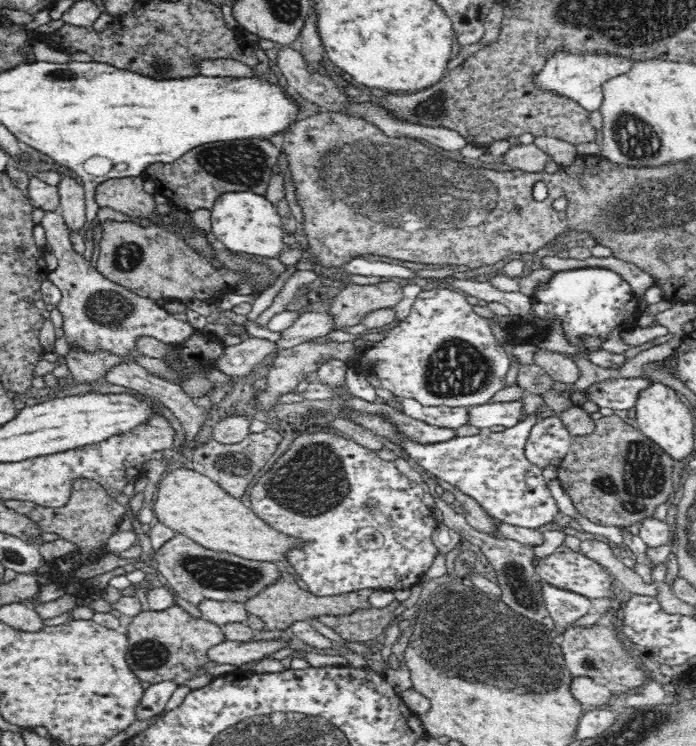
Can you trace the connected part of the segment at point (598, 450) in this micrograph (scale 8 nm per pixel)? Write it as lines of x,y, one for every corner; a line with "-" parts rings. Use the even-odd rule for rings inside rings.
618,415
600,417
593,420
594,430
590,434
572,437
570,452
557,466
557,479
562,489
570,495
574,505
592,523
602,526
629,527
641,523
652,516
655,509
672,492
672,458
656,442
650,440
640,429
627,424

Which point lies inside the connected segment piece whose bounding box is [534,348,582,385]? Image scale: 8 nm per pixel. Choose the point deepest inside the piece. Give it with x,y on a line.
564,370

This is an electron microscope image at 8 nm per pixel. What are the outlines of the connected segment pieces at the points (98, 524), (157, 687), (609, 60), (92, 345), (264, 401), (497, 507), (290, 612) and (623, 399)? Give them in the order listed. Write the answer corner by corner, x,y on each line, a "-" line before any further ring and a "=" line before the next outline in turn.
79,479
74,482
70,501
63,508
45,508
34,505
34,502
14,500
6,501
5,506
36,522
41,527
42,533
56,533
61,538
78,545
79,551
52,562
52,566
48,570
50,580
56,581
56,584
62,588
78,579
74,575
78,568
92,564
99,558
93,555
91,550
93,548
100,549
106,545
106,541
114,534
112,533
114,526
120,522
122,515
125,515
125,510
120,506
115,496
108,496
101,484
87,479
=
168,680
151,684
143,690
137,705
134,707
135,720
148,720
162,711
177,686
=
558,46
544,57
544,66
530,76
533,88
540,92
549,92
552,96
561,96
575,102
584,110
592,112
599,110
603,101
601,88
610,78
624,74
630,70
632,61
628,57
616,55
608,51
584,49
583,51
570,51
568,46
=
47,211
41,220
49,250
58,260
56,269
49,271
47,278
60,289
61,299
56,305
63,316
64,336
69,343
82,345
84,349
106,349
122,355
134,348
137,336
152,336
166,344
183,341
195,331
188,322
172,317
161,302
144,298
131,290
107,280
98,270
91,267
84,257
78,255
68,239
68,227
58,211
=
346,341
344,343
326,343
314,344
302,342
292,348
280,348
276,355
268,362
268,373
266,382
268,384
267,391
259,397
259,404
262,404
266,410
272,404
275,404
278,394
286,394
296,389
298,380
304,372
308,372
308,376
312,376
312,372
317,369
317,364
321,363
328,357
336,357
344,362
358,357
357,344
=
536,411
525,416
514,426
504,431
482,431
467,437
454,437
438,444
414,444
395,430
387,418
371,414
346,413
348,418
357,420
366,428
388,436
393,443
398,442
405,457
420,470
432,474
443,482
460,490
462,494
474,499
484,513
498,523
524,529
539,529
552,523
559,508
548,488
549,482
542,475
542,469
525,457
524,444
531,428
541,421
=
281,572
276,580
269,585
261,588
252,598
243,602
244,608
250,614
262,620
268,631
288,630
292,622
298,620
308,621
311,617
322,617
330,614
331,616
346,616
354,610
370,607
368,596
374,592
374,588
365,588
349,593
320,596
304,590
296,583
296,580
288,572
=
644,377
606,378
588,386
583,390
583,395
599,408
628,410
634,406
638,391
646,385

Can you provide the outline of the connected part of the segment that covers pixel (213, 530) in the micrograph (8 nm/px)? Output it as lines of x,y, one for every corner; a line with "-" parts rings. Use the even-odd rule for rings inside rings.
179,463
171,467
160,480
153,509
161,524
176,533
186,535
194,543
208,550
234,554
250,561
274,565
287,562
291,551
305,546
305,542
298,537
283,534
262,521
251,508
244,506
242,500
225,492
206,475
198,474

